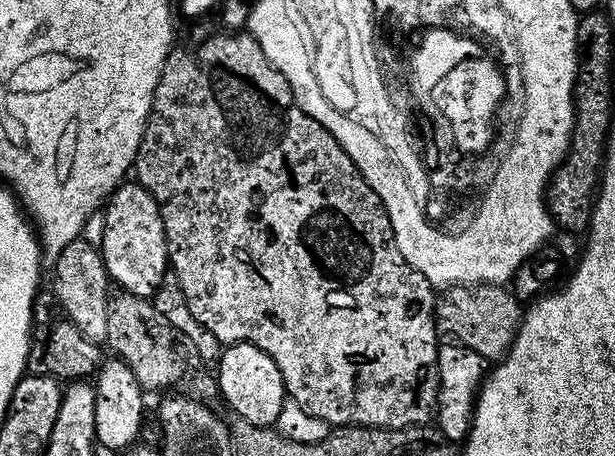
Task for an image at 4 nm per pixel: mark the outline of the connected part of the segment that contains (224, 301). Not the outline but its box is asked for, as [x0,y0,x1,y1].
[135,33,439,428]

